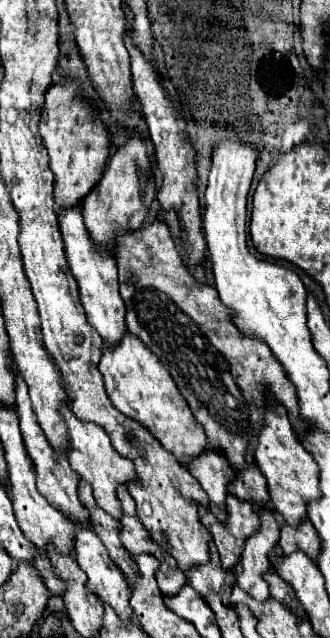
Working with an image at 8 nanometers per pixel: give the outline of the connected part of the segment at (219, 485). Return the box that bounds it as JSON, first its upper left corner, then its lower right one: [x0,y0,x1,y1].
[189,449,233,521]

